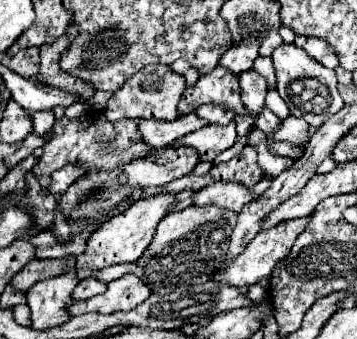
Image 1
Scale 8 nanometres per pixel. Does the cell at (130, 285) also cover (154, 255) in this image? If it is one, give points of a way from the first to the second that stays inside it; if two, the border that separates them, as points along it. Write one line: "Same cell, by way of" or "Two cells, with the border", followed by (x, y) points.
Two cells, with the border (108, 282), (121, 278), (125, 274), (132, 274), (138, 276), (143, 281), (143, 284), (150, 288), (152, 293)

